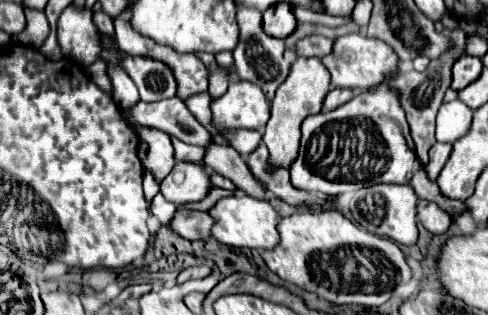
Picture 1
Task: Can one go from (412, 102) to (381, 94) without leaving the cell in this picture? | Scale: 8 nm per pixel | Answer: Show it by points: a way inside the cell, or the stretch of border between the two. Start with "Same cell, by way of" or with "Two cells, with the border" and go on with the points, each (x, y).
Two cells, with the border (390, 81), (391, 86), (395, 87), (401, 93), (400, 101), (402, 107), (404, 108), (407, 119)

